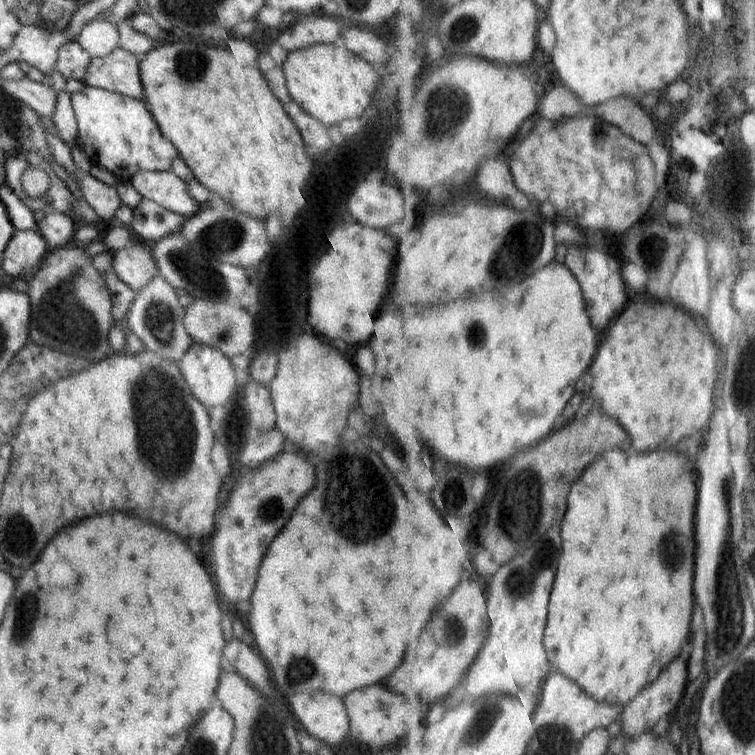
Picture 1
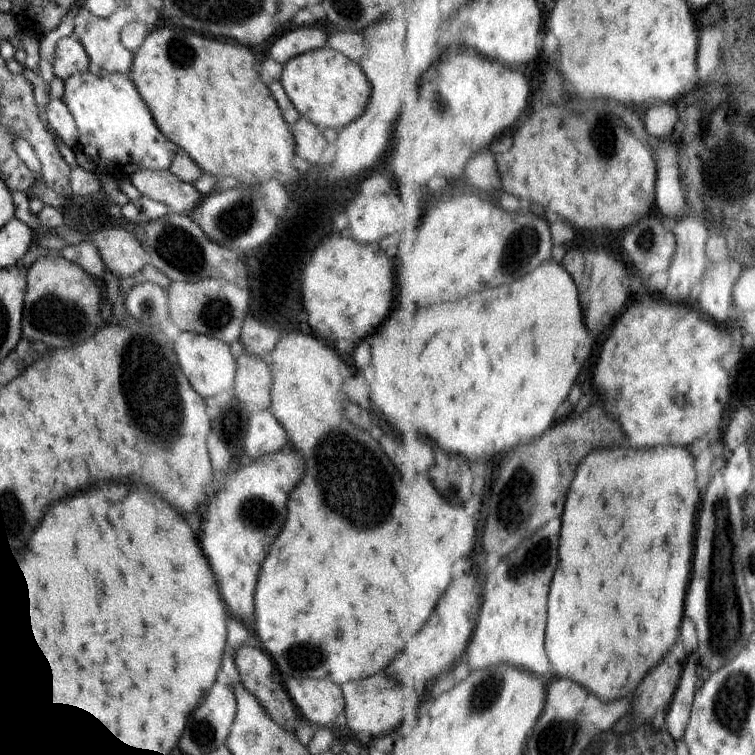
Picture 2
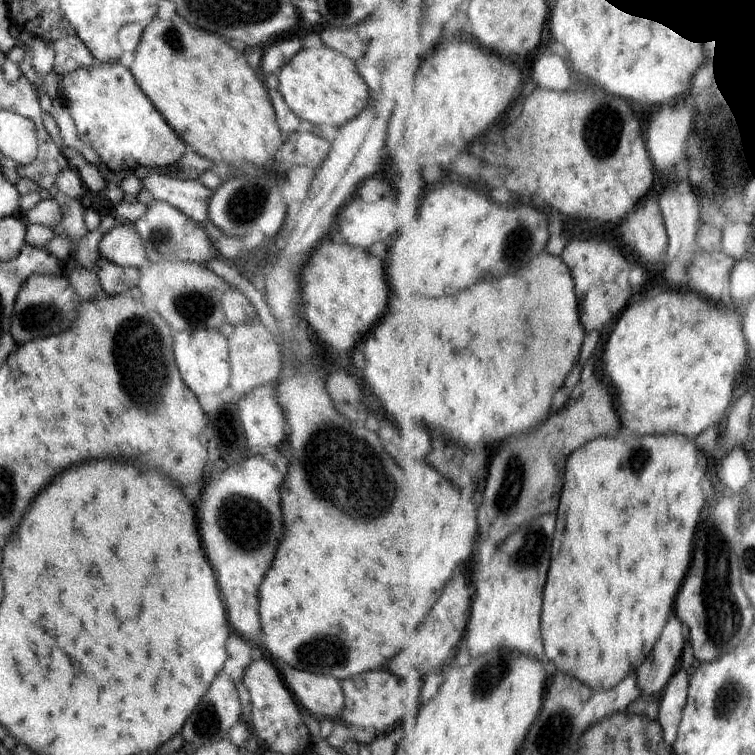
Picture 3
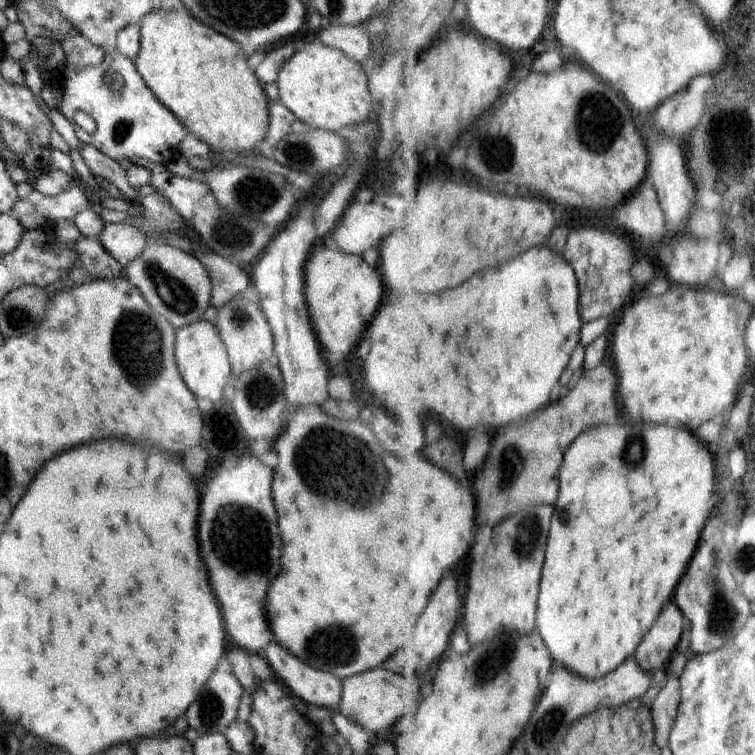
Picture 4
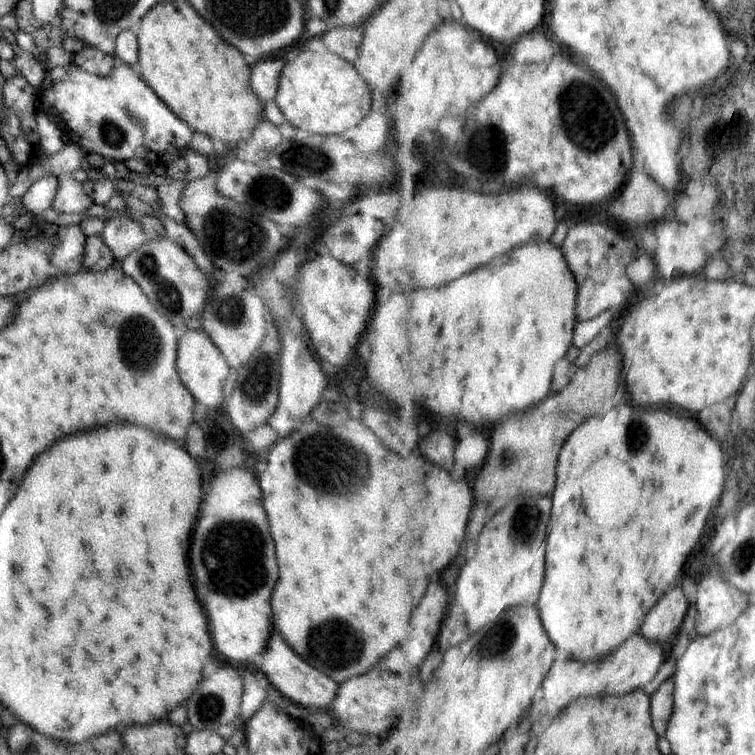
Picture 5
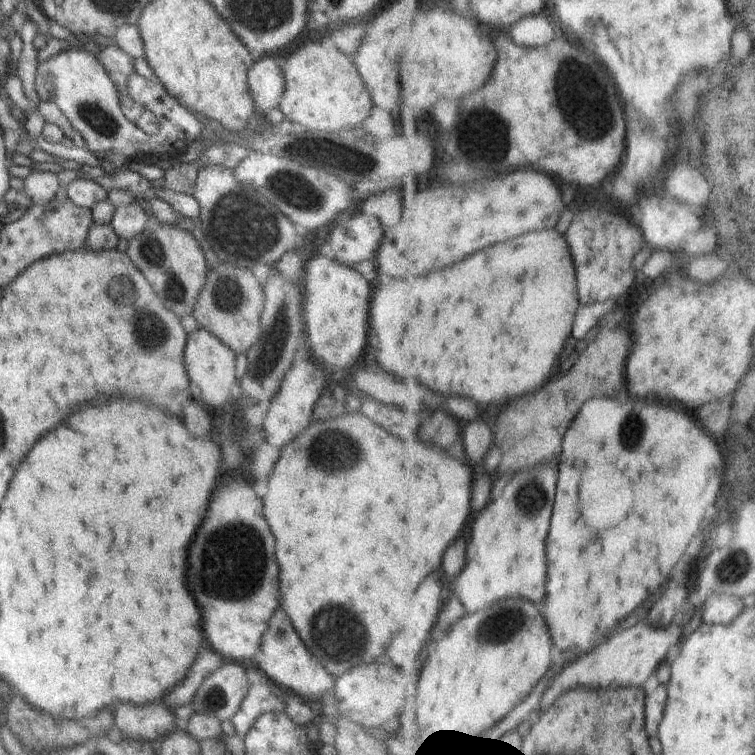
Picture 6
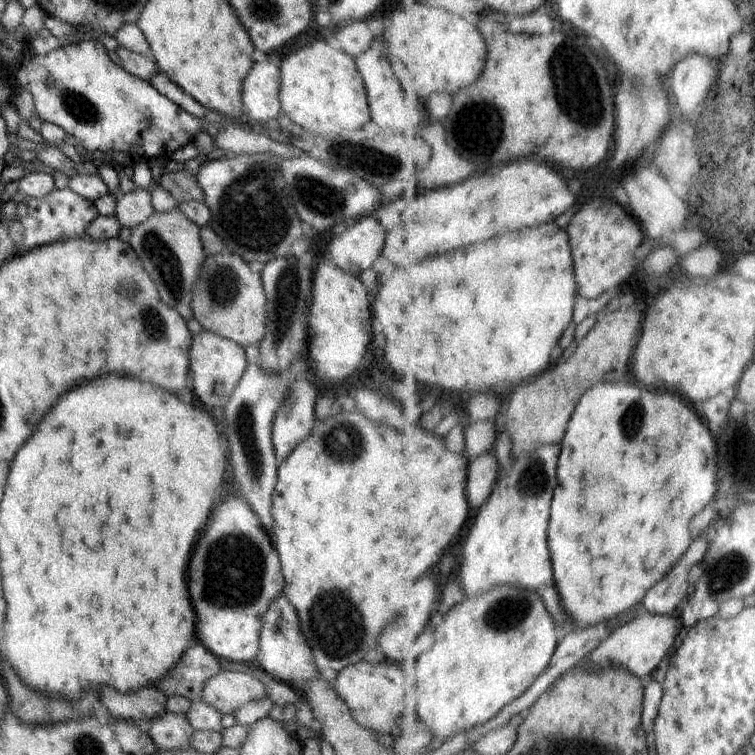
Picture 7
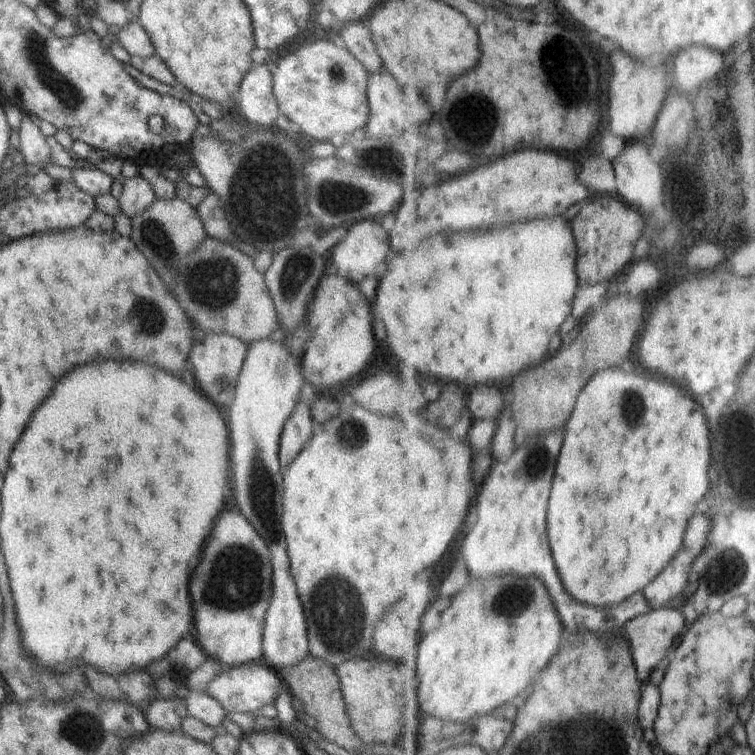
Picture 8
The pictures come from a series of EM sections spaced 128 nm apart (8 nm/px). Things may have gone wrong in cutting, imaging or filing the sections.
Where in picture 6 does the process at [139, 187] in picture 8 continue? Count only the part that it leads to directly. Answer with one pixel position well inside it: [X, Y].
[129, 220]

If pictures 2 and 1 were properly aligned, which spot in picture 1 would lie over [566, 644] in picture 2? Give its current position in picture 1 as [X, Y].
[563, 638]

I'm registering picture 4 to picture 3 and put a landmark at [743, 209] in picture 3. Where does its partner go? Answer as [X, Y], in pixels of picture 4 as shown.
[743, 209]

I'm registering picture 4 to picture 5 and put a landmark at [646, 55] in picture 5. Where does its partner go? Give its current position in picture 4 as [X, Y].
[649, 50]

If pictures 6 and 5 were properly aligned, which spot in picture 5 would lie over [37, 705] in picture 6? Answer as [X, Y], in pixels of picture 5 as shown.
[34, 710]

